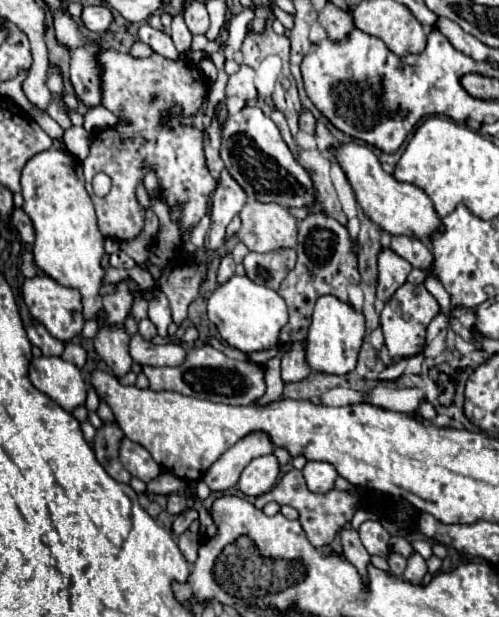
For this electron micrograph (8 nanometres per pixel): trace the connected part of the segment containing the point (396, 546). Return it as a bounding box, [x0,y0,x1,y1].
[390,535,414,557]

